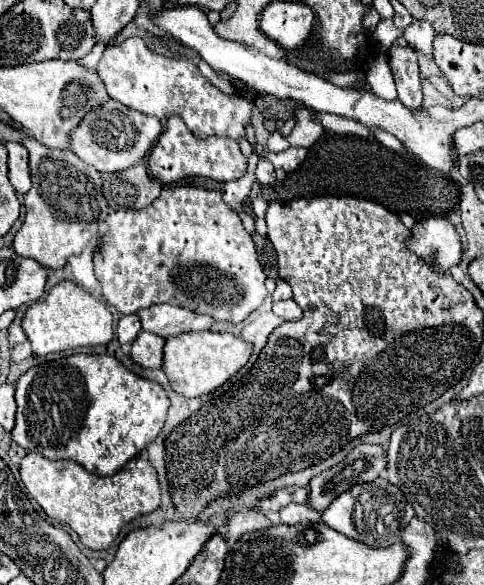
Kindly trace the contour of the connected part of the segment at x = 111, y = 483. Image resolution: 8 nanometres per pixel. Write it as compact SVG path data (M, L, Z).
M27 453L21 461L21 479L23 479L27 491L31 493L31 497L45 509L45 513L57 521L67 523L79 535L81 543L89 549L107 549L115 541L115 537L119 535L119 529L125 523L133 521L139 515L155 511L161 503L161 487L159 487L157 471L147 459L141 459L141 457L131 459L115 475L101 477L101 475L89 473L87 469L83 469L79 463L75 463L71 459L51 461L47 457L43 457L41 453Z

